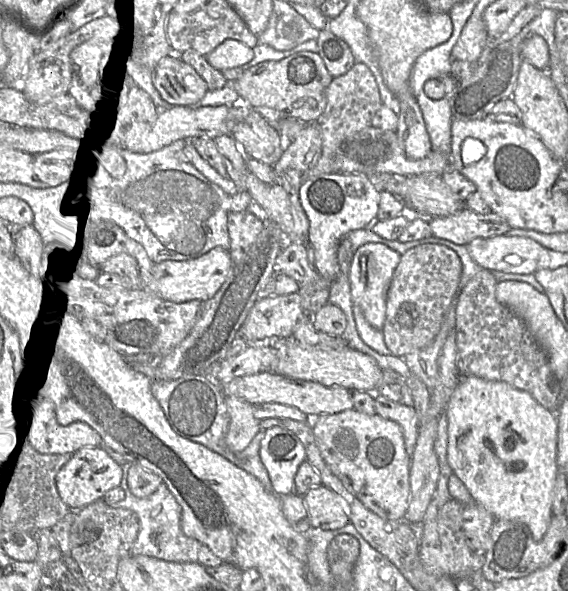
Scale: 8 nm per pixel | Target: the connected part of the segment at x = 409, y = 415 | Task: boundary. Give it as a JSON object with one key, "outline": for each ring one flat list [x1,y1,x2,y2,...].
{"outline":[[375,393,374,402,378,415,396,422,401,427,405,450,411,457,418,437,418,416,414,407,394,402]]}

